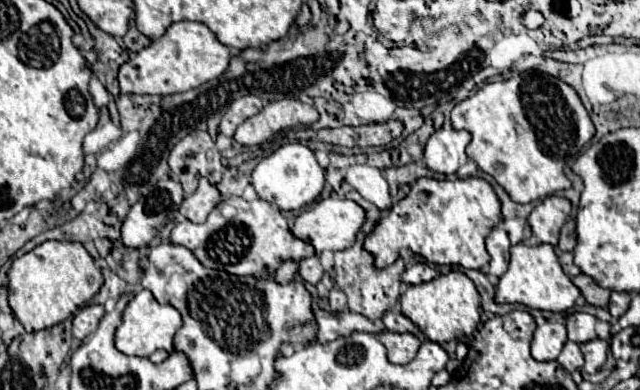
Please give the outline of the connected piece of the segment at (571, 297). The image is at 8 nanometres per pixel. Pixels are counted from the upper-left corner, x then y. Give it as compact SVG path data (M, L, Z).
M512 245L510 265L508 265L508 271L500 277L500 283L496 285L494 301L496 303L522 303L530 309L558 313L558 311L568 311L570 307L574 307L578 295L580 295L580 289L562 271L552 245L538 245L538 247Z

